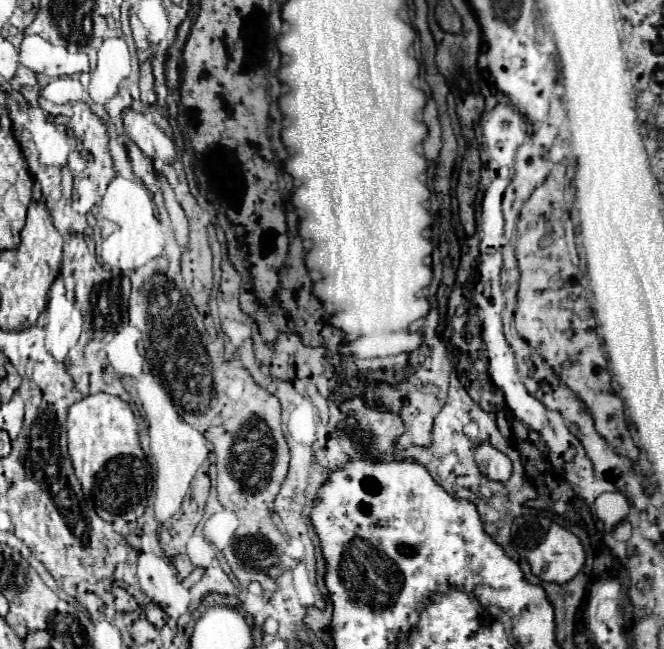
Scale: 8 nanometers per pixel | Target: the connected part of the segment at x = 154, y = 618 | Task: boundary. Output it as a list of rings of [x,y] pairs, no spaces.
[[[148,603],[144,611],[146,611],[148,621],[150,621],[156,629],[162,629],[162,627],[164,627],[164,623],[166,623],[166,619],[168,619],[168,617],[166,617],[166,613],[164,613],[156,603]]]

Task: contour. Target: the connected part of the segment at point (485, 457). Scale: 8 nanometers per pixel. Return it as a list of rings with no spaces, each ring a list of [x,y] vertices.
[[[480,443],[476,447],[476,455],[474,455],[480,471],[494,481],[506,481],[510,479],[512,473],[512,461],[508,455],[500,453],[496,447],[488,445],[488,443]]]

